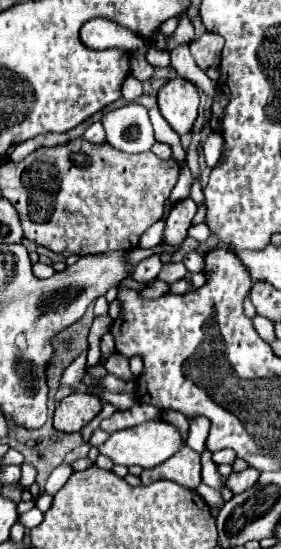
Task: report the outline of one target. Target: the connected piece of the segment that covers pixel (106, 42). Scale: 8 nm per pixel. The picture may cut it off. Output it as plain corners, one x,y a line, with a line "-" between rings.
94,18
80,30
82,42
92,50
106,50
106,48
122,48
130,54
146,54
150,48
148,42
134,36
130,30
112,24
106,18

